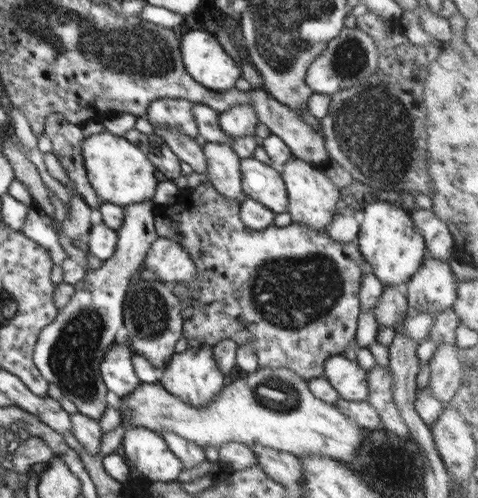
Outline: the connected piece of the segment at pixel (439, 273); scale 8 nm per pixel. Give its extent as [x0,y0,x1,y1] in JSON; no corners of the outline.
[407,256,461,313]

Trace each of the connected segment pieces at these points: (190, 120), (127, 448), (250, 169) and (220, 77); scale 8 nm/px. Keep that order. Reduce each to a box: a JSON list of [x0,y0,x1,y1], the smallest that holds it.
[[146,99,200,139],[124,426,182,482],[240,157,288,213],[180,30,243,92]]

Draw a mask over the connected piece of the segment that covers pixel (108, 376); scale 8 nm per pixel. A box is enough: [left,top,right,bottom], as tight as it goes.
[101,339,139,397]

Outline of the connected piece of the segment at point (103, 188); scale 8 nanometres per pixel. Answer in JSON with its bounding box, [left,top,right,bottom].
[82,131,159,207]

